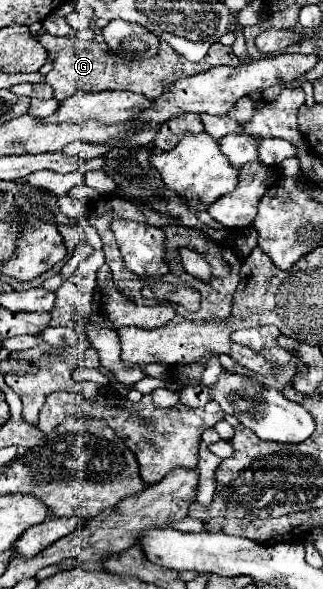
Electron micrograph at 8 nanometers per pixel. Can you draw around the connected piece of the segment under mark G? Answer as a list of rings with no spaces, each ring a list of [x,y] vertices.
[[[76,35],[60,37],[60,55],[54,59],[54,69],[46,75],[46,83],[56,89],[56,99],[64,101],[66,97],[78,91],[136,91],[146,97],[160,97],[162,95],[162,79],[180,79],[200,71],[206,71],[216,65],[240,65],[240,59],[232,53],[232,47],[222,43],[214,43],[208,55],[192,63],[178,55],[166,41],[160,41],[158,53],[148,61],[124,61],[118,55],[112,55],[106,43],[82,41]]]

